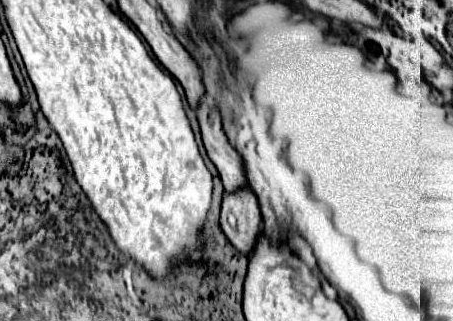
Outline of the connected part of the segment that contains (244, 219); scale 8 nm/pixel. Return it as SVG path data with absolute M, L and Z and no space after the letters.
M245 187L243 191L235 191L235 195L227 195L227 191L223 193L221 229L233 247L243 253L251 253L259 235L259 225L259 203L249 187Z

